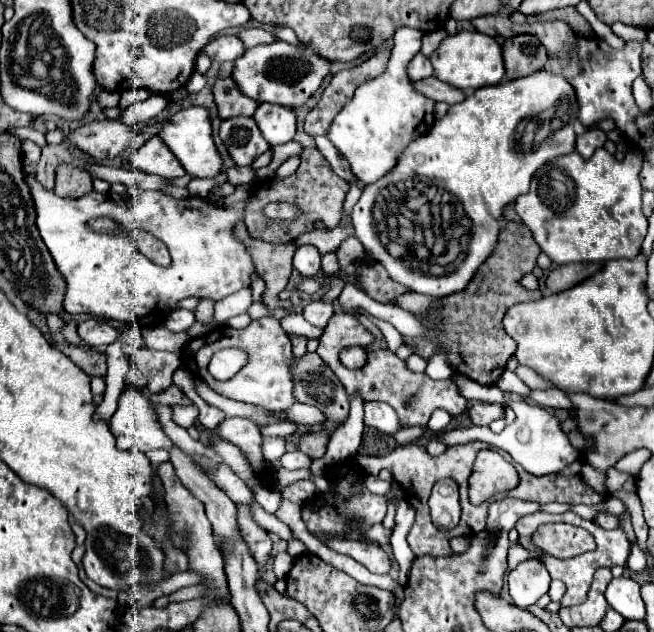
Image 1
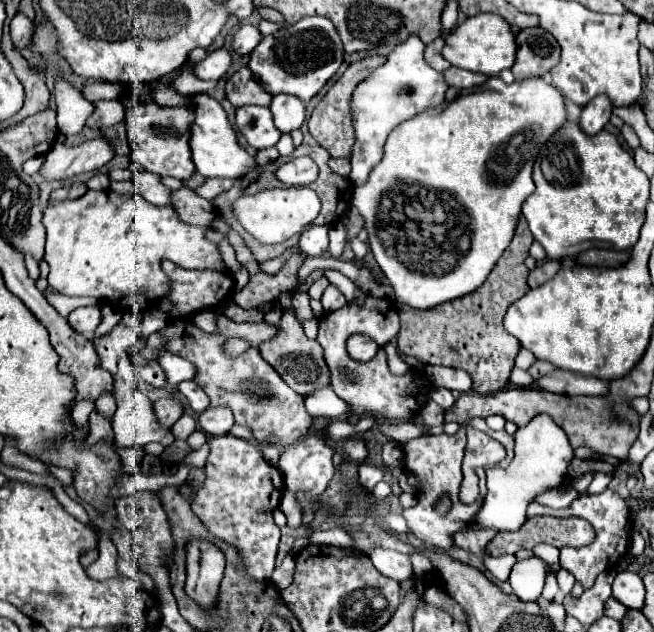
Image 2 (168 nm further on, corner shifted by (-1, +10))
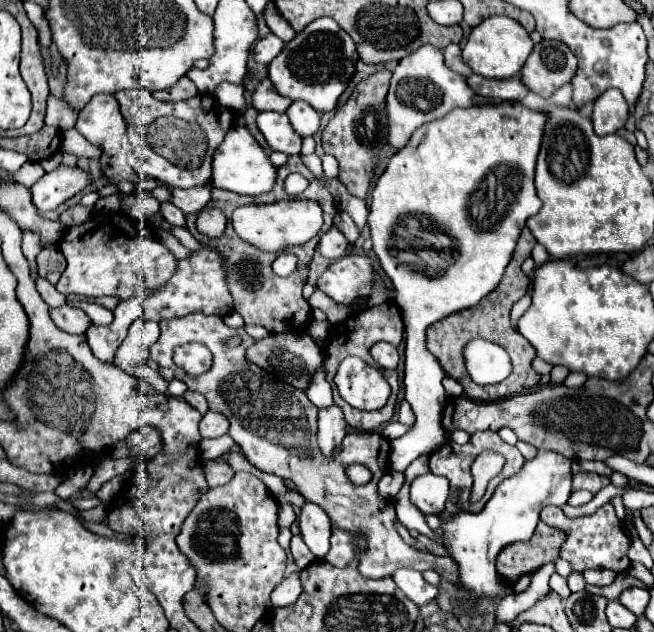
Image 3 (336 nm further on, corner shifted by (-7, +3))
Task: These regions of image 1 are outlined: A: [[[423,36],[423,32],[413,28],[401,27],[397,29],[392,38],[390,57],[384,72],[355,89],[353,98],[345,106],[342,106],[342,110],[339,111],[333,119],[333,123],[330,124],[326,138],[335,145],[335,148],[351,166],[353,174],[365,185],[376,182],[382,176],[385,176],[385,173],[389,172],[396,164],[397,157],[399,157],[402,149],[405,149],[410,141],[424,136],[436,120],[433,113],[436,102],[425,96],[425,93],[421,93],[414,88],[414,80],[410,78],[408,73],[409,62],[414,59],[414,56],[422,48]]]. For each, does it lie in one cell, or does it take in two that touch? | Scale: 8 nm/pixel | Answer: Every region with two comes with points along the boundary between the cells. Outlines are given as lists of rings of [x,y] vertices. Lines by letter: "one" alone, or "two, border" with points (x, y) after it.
A: one

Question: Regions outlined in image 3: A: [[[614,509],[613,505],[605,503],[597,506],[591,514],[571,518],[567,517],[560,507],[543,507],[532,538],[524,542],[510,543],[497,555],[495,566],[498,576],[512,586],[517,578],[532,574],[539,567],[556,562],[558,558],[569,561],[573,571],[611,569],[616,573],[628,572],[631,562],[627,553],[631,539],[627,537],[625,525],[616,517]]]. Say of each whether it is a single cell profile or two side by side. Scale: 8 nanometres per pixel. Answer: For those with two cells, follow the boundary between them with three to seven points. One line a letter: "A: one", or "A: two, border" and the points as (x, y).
A: two, border (540, 520), (559, 528), (565, 534), (565, 539), (559, 548), (559, 557)

